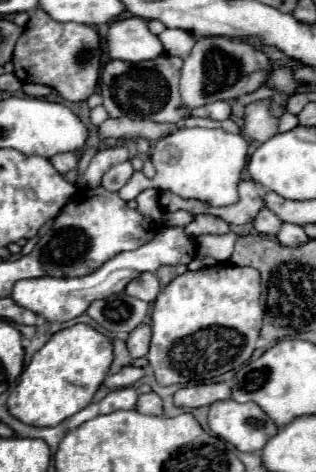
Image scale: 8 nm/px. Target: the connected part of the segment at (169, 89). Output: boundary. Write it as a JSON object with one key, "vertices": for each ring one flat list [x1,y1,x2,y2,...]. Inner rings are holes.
{"vertices":[[162,54,160,58,130,64,122,60,112,60,106,64,100,76,100,94,104,98,104,108,112,118,132,118,132,120,154,120,154,122,178,122,188,116,180,102,178,82,184,60,176,56]]}

